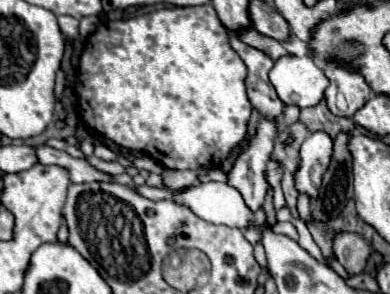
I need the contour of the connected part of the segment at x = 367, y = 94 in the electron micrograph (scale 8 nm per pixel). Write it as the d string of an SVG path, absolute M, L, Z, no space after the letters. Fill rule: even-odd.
M326 63L324 67L326 77L330 79L330 85L326 89L326 105L336 117L354 117L358 109L366 105L368 99L372 99L372 89L364 83L364 77L360 73L350 73L338 63ZM342 93L348 101L348 111L340 111L336 107L336 95Z

